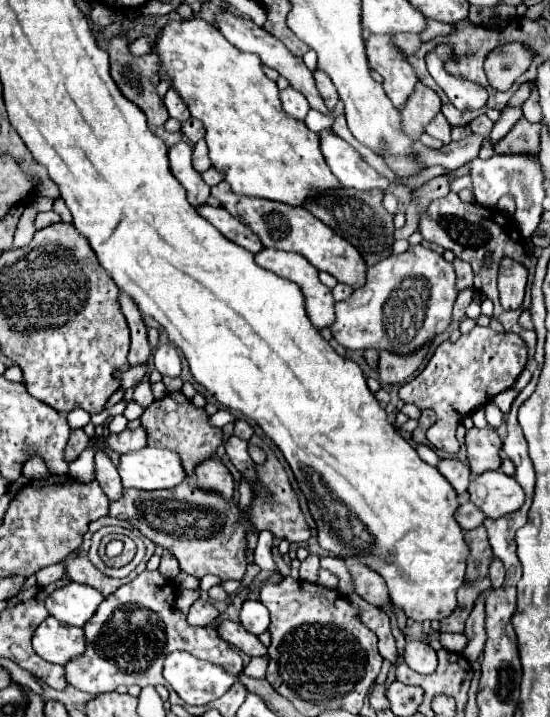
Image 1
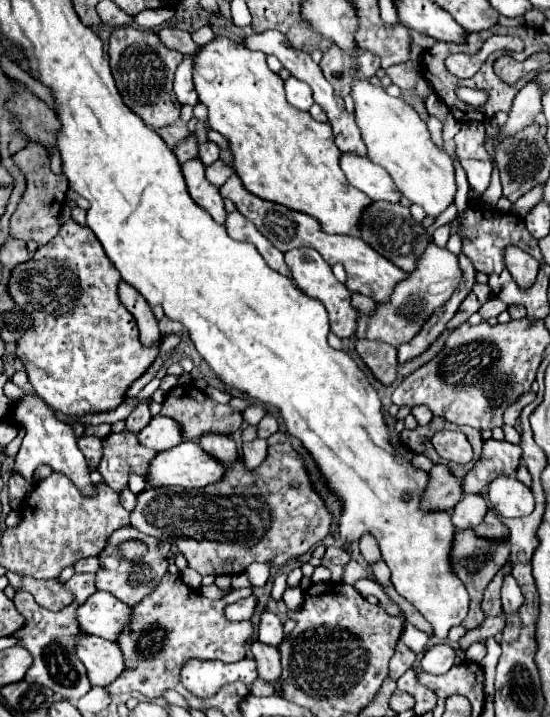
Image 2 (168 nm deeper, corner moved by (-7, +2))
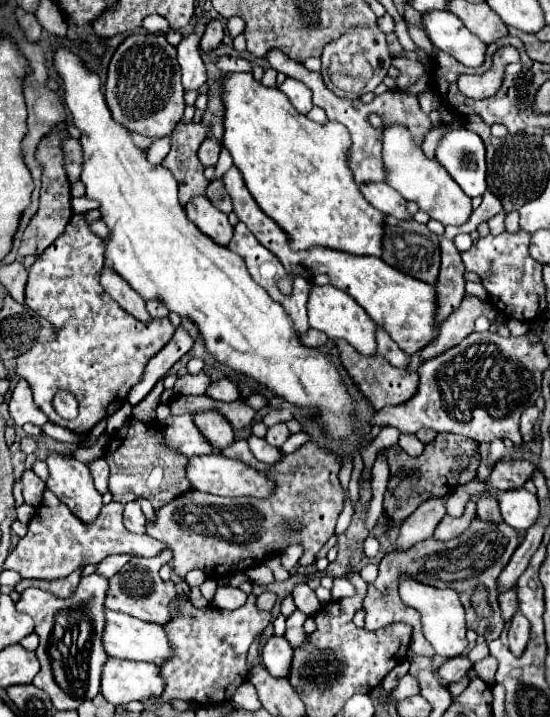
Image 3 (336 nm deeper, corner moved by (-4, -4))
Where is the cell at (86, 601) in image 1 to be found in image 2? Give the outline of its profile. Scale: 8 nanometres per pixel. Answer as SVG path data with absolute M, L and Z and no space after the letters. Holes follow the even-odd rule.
M104 591L94 593L84 605L78 607L80 629L90 635L104 637L108 641L118 641L130 617L132 607L124 605L120 599Z

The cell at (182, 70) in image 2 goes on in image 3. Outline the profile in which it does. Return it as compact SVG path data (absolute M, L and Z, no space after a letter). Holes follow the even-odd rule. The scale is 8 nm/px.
M197 25L195 33L185 37L179 45L177 45L177 59L181 65L181 83L185 91L197 91L205 81L207 81L207 71L205 71L205 63L199 55L199 41L203 35L203 27L205 25Z

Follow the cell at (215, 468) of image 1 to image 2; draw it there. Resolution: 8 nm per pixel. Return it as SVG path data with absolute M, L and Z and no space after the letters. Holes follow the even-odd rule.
M204 433L204 437L200 437L198 443L200 443L200 447L204 451L214 455L226 467L230 467L236 461L236 457L238 457L238 447L236 447L236 443L232 441L230 435Z

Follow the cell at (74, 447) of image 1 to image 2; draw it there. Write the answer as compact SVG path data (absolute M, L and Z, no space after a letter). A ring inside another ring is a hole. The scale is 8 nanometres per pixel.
M82 437L78 441L78 447L84 453L84 457L88 461L88 467L92 471L96 471L98 465L100 465L100 457L102 457L102 439L98 439L98 437Z

